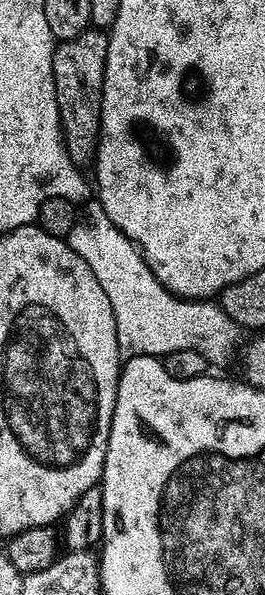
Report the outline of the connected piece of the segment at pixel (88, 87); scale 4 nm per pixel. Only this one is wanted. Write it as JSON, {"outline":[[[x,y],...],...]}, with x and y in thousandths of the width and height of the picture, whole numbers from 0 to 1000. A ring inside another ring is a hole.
{"outline":[[[343,45],[275,66],[219,71],[200,92],[200,139],[223,175],[230,224],[245,232],[257,266],[298,281],[340,279],[374,247],[404,64],[408,57],[392,50]]]}

